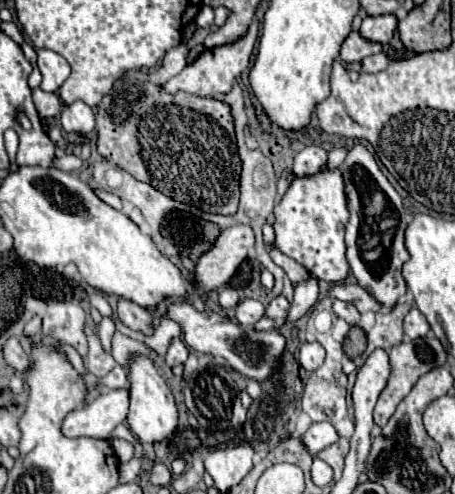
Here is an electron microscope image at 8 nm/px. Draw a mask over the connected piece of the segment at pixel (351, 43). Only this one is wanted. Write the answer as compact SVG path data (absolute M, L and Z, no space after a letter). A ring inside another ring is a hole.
M352 31L352 33L344 39L344 43L342 43L340 57L342 57L346 63L352 63L352 61L362 61L364 57L374 55L374 53L380 53L380 51L382 51L382 45L380 45L380 43L368 41L368 39L364 39L358 31Z

